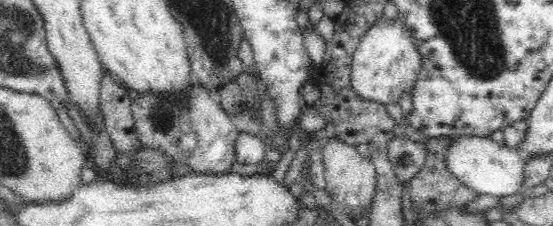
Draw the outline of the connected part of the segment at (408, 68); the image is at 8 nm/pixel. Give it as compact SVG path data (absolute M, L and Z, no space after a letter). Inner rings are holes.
M379 17L361 37L351 62L351 83L357 96L385 106L399 103L404 94L413 95L418 73L421 71L421 54L416 39L400 17Z

